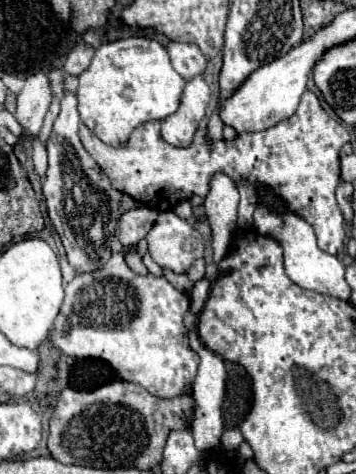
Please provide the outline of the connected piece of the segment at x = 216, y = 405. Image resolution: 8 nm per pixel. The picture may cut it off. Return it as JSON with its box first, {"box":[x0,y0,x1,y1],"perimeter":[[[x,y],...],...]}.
{"box":[189,331,225,453],"perimeter":[[[189,331],[189,347],[199,355],[201,363],[199,363],[199,371],[197,377],[193,381],[193,401],[195,401],[195,409],[193,409],[193,437],[195,437],[195,445],[201,453],[211,453],[213,447],[219,445],[221,439],[221,431],[223,431],[223,419],[221,419],[221,403],[223,403],[223,395],[225,395],[225,365],[223,359],[213,353],[211,349],[207,349],[195,331]]]}

